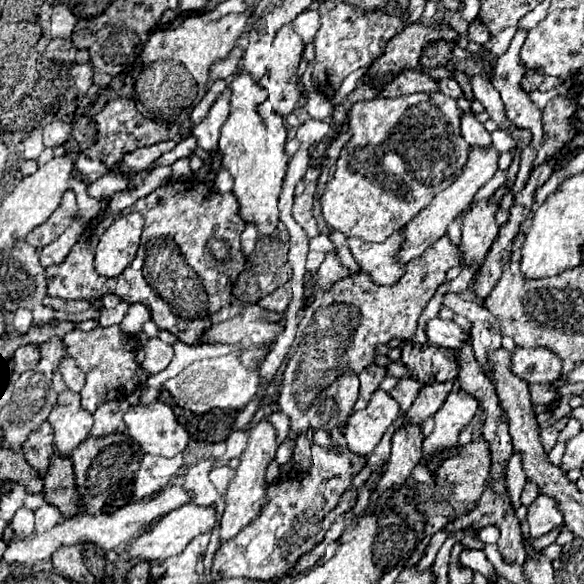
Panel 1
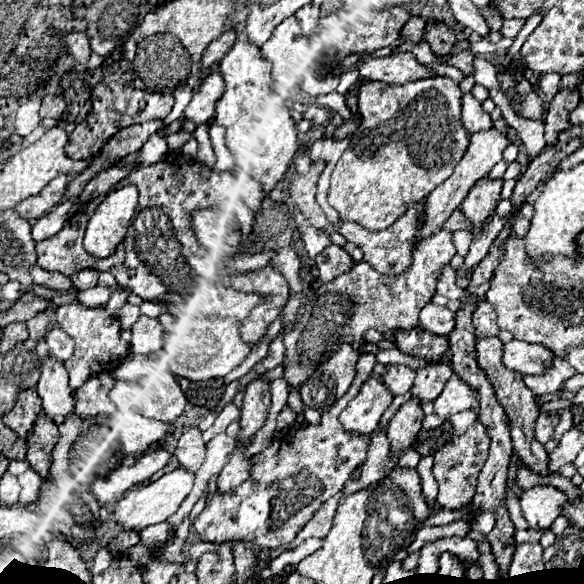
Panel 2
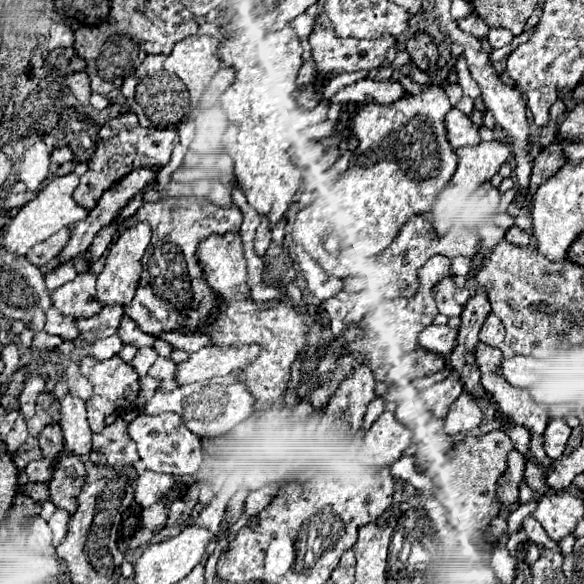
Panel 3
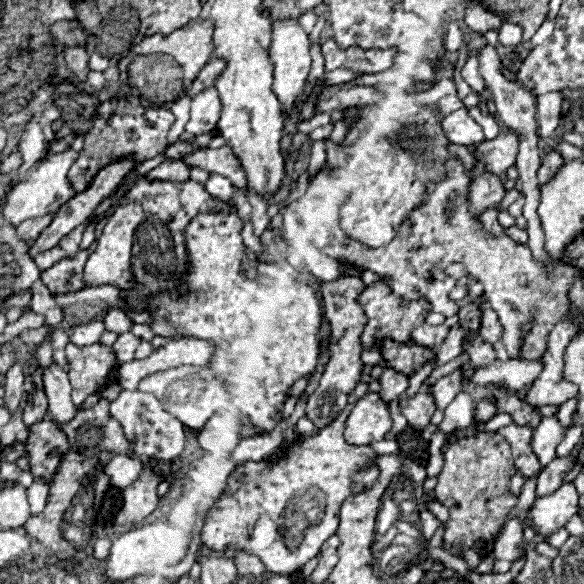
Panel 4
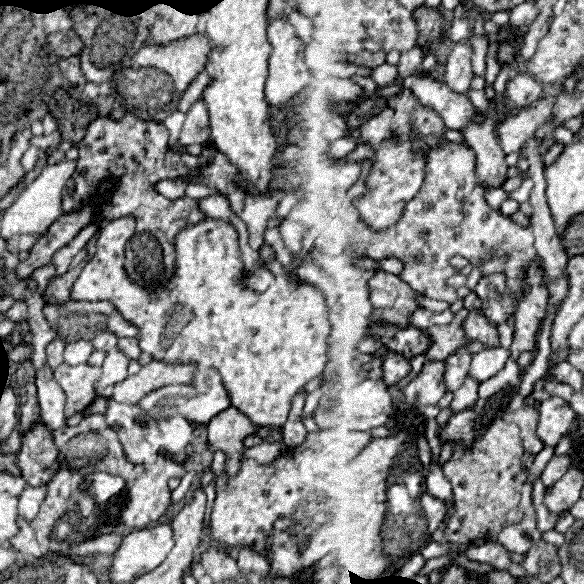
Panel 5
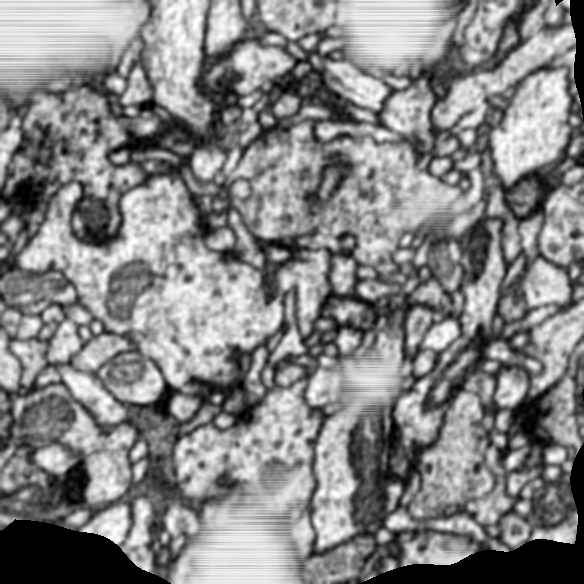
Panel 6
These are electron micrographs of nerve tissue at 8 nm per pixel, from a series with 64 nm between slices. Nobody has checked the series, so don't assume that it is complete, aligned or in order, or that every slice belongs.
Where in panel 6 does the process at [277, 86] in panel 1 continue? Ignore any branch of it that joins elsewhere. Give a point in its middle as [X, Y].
[225, 26]

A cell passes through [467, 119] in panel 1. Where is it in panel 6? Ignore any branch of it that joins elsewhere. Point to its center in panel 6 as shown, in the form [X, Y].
[364, 91]

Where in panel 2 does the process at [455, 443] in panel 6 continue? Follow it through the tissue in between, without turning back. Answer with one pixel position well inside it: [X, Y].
[456, 467]

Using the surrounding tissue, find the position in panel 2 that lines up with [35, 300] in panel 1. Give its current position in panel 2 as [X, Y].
[26, 272]

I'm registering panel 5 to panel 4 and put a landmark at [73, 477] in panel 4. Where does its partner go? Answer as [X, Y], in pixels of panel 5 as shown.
[68, 491]

